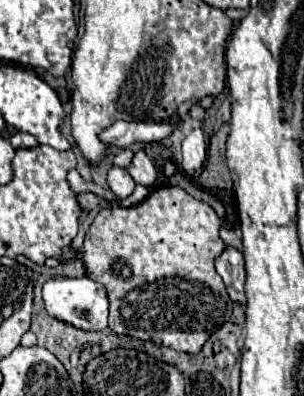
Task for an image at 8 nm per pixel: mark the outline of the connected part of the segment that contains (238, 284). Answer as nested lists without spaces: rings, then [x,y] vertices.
[[[226,245],[222,255],[218,255],[218,259],[216,259],[216,271],[224,279],[230,299],[236,303],[246,303],[246,293],[244,293],[246,271],[244,271],[242,251],[232,245]]]

